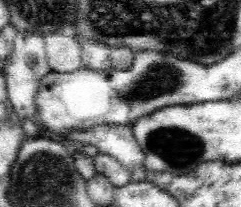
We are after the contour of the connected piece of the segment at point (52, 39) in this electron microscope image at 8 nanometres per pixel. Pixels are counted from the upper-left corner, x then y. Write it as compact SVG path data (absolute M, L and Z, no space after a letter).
M54 32L45 36L45 53L54 72L69 73L82 67L80 44L74 37Z

